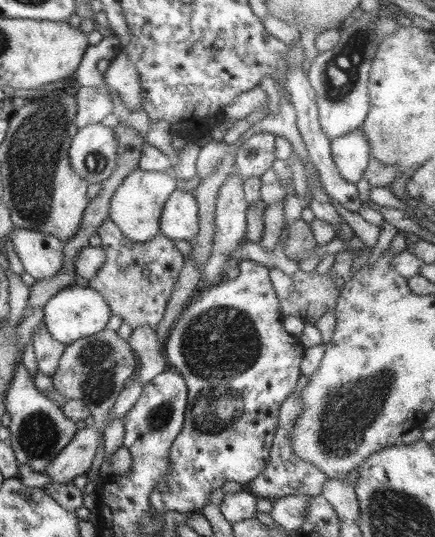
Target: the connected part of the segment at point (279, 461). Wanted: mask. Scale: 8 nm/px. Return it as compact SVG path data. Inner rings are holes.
M301 393L289 396L280 407L277 427L270 449L270 457L264 470L260 472L258 477L249 481L246 489L257 495L258 497L266 497L271 501L294 494L308 494L309 496L320 496L324 483L328 481L329 477L326 473L322 473L318 467L314 467L312 463L306 463L304 459L300 459L294 453L294 447L290 443L290 430L294 420L298 418L301 413Z

